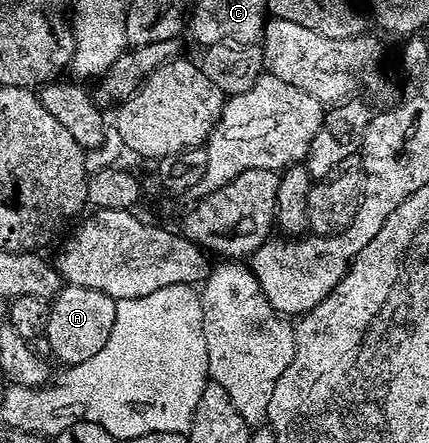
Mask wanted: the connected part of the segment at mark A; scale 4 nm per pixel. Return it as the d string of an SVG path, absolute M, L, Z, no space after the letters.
M66 284L52 298L43 341L49 344L50 351L62 361L62 366L83 363L91 359L91 355L103 351L103 343L107 343L113 330L116 306L117 302L113 297L103 295L103 291L91 291L91 287Z

